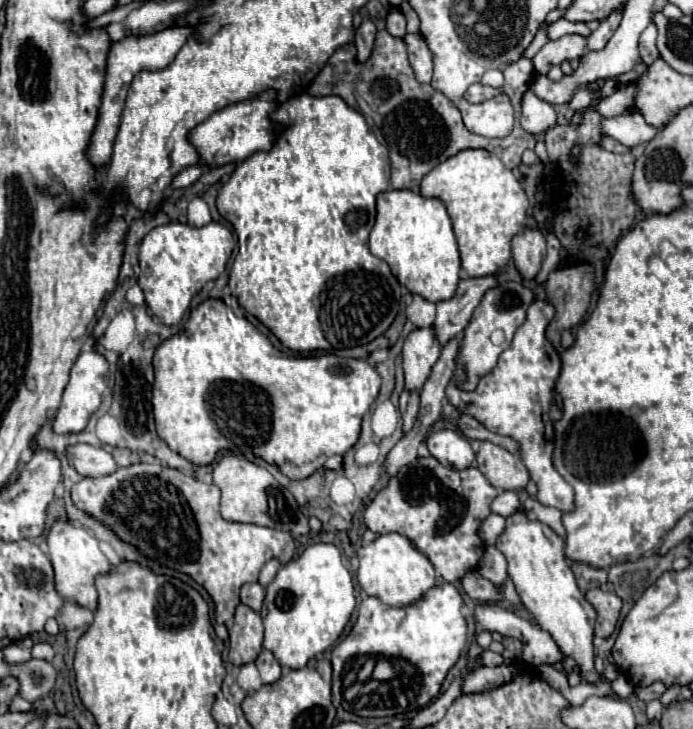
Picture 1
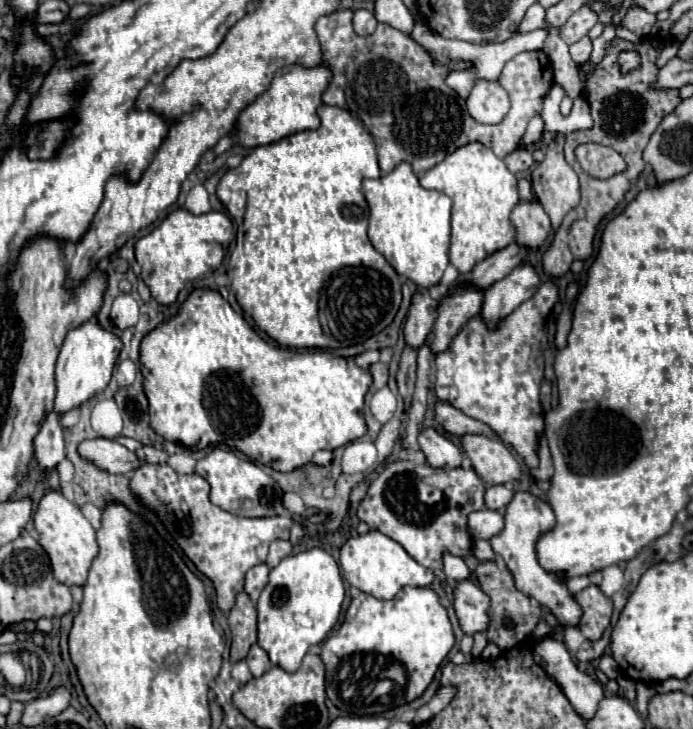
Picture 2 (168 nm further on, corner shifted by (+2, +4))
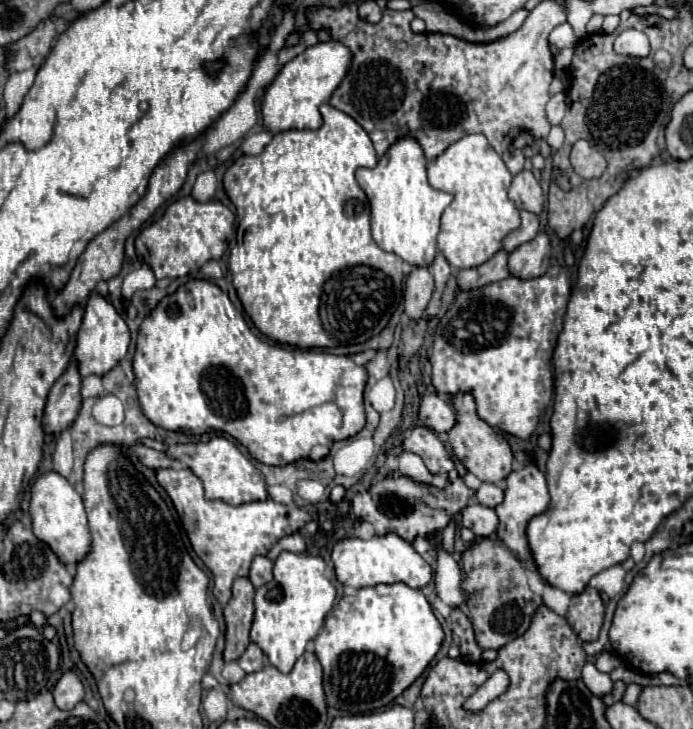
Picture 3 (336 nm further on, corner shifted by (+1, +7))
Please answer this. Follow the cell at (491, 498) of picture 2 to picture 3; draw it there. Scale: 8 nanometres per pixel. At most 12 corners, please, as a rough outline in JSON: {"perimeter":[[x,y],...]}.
{"perimeter":[[481,484],[477,500],[497,508],[503,502],[503,490],[497,484]]}

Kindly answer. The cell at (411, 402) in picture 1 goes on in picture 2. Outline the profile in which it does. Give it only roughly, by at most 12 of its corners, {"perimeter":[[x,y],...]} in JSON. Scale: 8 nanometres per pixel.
{"perimeter":[[404,347],[398,369],[398,391],[406,405],[416,381],[416,349]]}

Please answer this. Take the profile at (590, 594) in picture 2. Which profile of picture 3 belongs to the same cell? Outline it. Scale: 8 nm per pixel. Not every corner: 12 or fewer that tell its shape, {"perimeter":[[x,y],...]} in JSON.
{"perimeter":[[587,586],[571,598],[567,620],[585,642],[597,640],[605,606]]}

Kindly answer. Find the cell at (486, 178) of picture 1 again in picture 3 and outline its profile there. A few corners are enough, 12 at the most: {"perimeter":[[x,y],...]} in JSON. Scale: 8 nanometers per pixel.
{"perimeter":[[483,134],[427,164],[453,196],[437,238],[453,268],[501,250],[521,220]]}

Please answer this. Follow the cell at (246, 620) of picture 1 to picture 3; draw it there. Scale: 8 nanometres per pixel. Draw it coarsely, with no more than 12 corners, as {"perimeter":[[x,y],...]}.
{"perimeter":[[249,578],[233,582],[223,614],[225,662],[249,646],[255,588]]}

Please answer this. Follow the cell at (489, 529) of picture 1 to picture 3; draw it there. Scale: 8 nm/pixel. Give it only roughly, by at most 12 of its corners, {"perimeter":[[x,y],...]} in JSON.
{"perimeter":[[481,504],[463,510],[461,524],[477,538],[489,538],[499,518]]}

